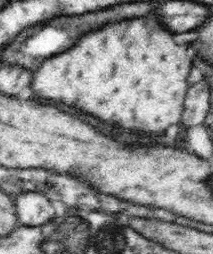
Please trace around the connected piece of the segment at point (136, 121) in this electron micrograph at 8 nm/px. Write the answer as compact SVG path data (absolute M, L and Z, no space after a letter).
M128 19L86 33L70 51L44 59L32 77L38 97L60 101L86 111L102 123L142 131L140 137L162 135L162 129L180 121L188 89L188 45L174 43L160 23Z

